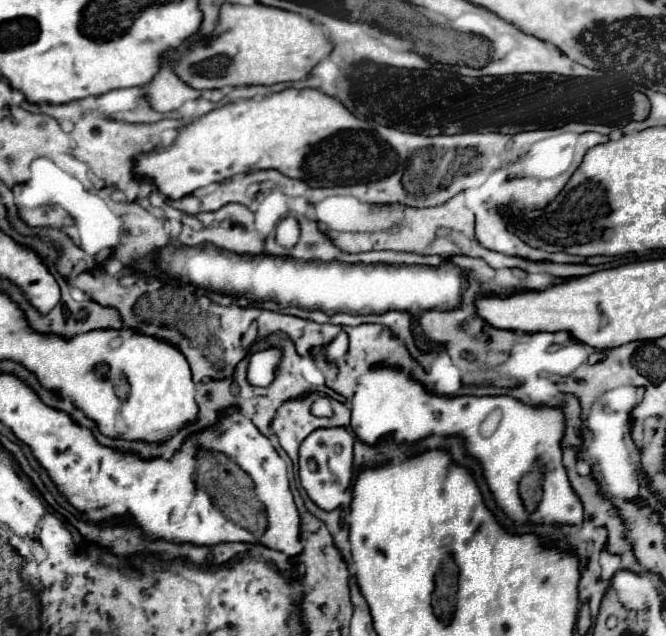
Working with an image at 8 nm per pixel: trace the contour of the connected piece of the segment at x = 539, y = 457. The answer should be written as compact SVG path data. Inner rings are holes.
M374 364L370 366L370 370L360 378L354 396L350 398L350 406L352 406L352 428L356 432L356 436L366 442L366 444L376 444L380 440L380 436L384 434L394 434L396 438L404 438L408 442L420 440L424 436L430 434L438 434L438 436L448 436L448 434L460 434L466 438L466 448L472 456L476 456L482 462L484 468L484 478L498 502L498 506L518 524L524 522L544 522L544 524L580 524L584 520L582 514L582 502L576 496L576 492L572 490L572 484L568 480L566 468L562 464L562 438L564 438L564 430L566 430L566 416L562 408L556 406L528 406L516 398L510 396L436 396L432 392L428 392L418 380L414 380L408 372L394 368L394 366L382 366L382 364ZM498 408L498 422L492 422L494 428L484 428L484 420ZM534 466L542 468L544 472L544 494L542 500L538 504L538 508L534 512L526 512L520 492L518 492L518 482L520 478L532 470Z

